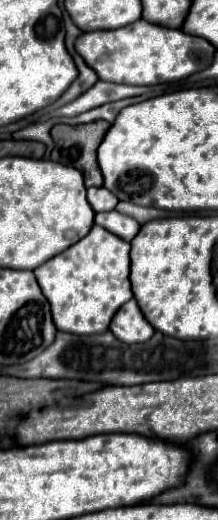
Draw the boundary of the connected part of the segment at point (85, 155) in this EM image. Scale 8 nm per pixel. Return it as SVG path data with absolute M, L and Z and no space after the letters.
M93 121L75 127L55 125L51 129L51 137L55 141L51 159L79 169L87 187L101 187L103 175L97 165L97 147L101 145L109 127L111 125L107 121Z

